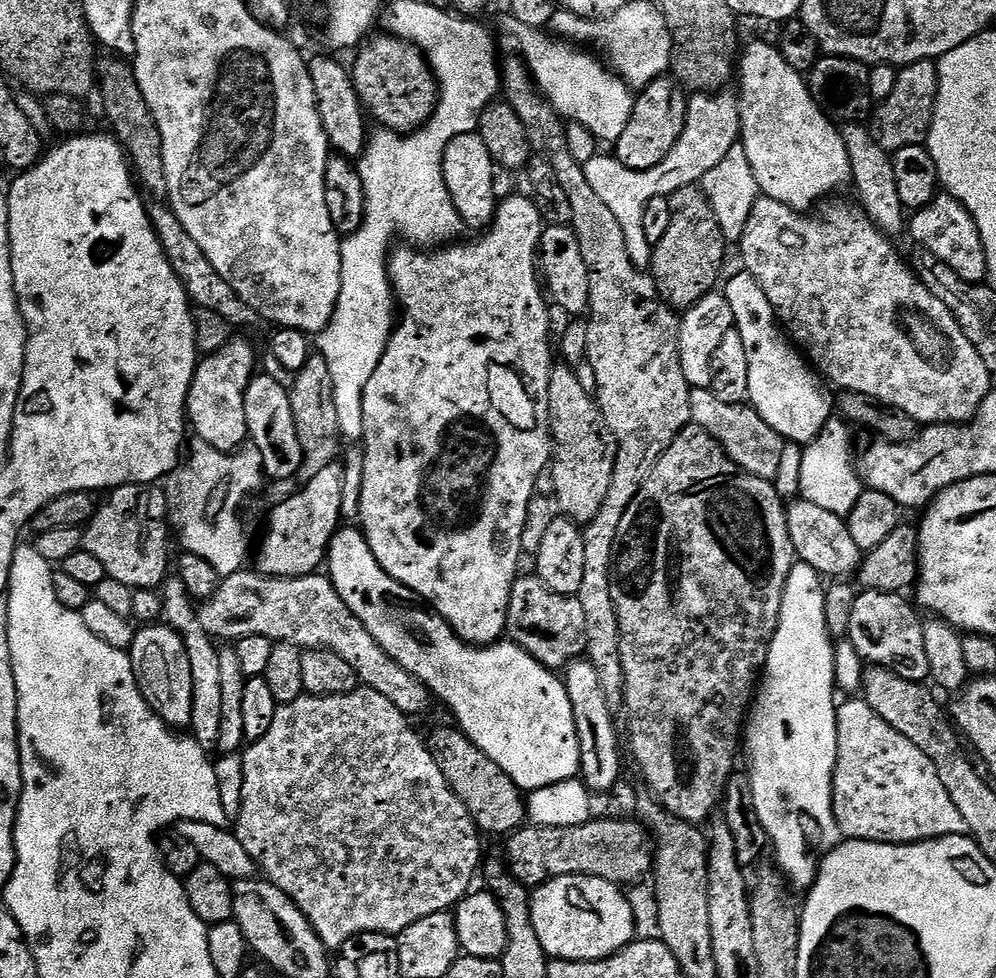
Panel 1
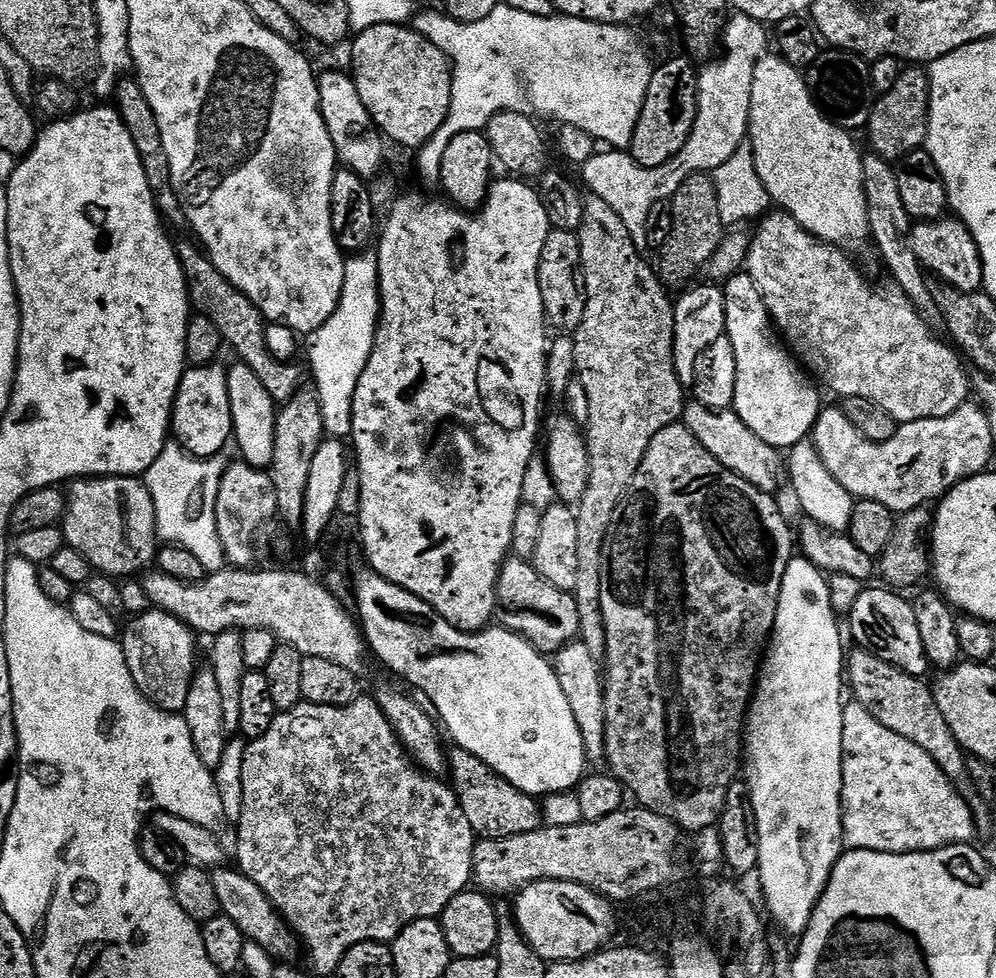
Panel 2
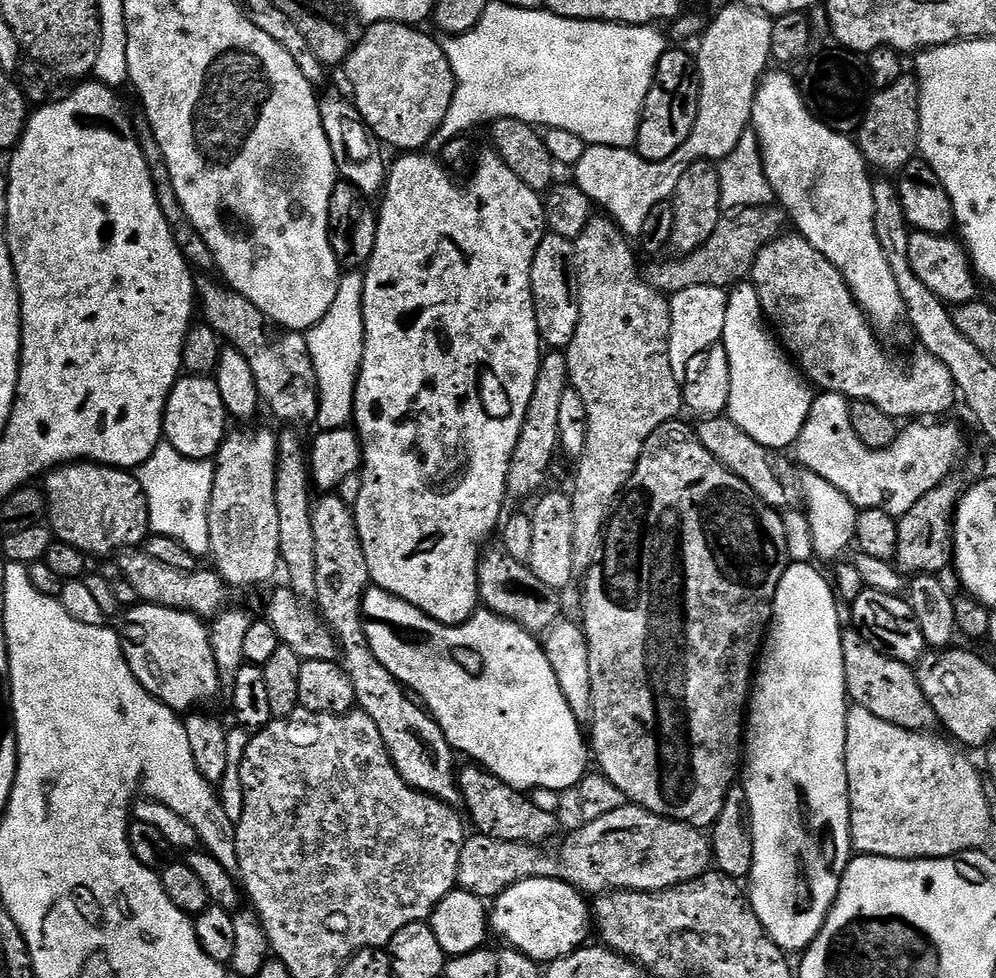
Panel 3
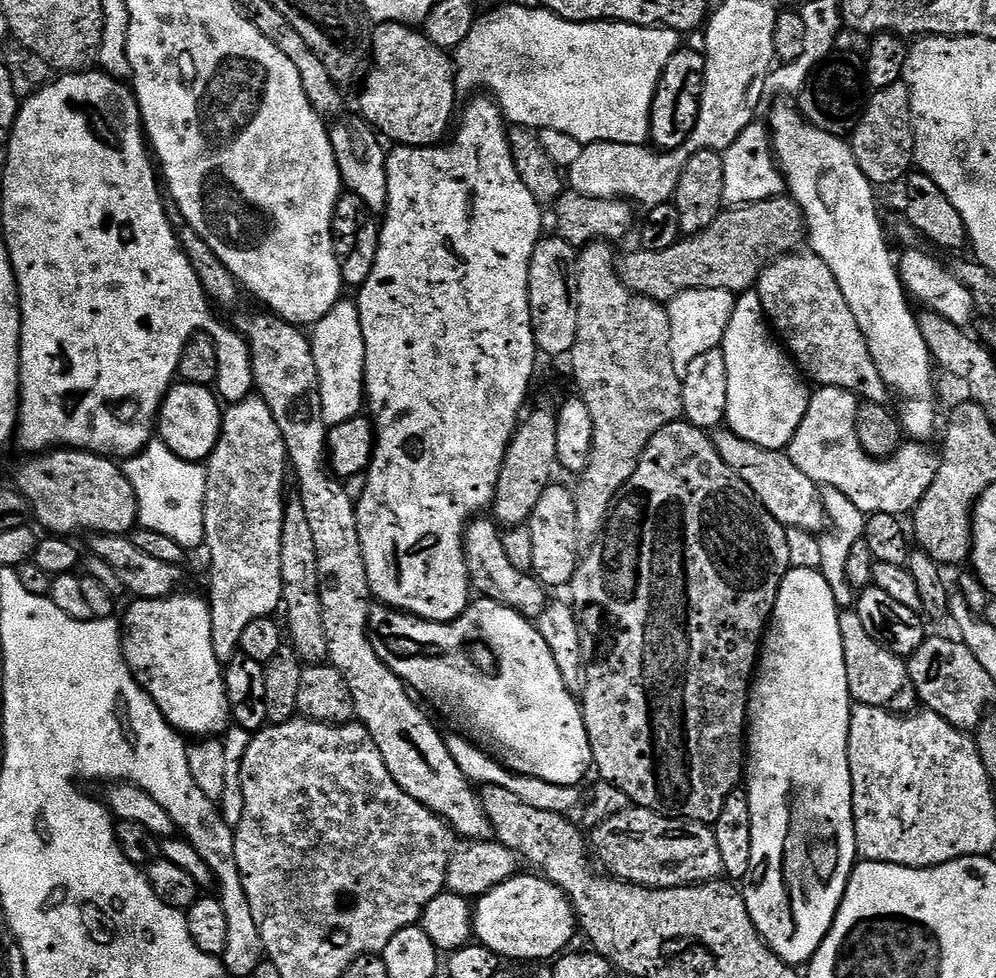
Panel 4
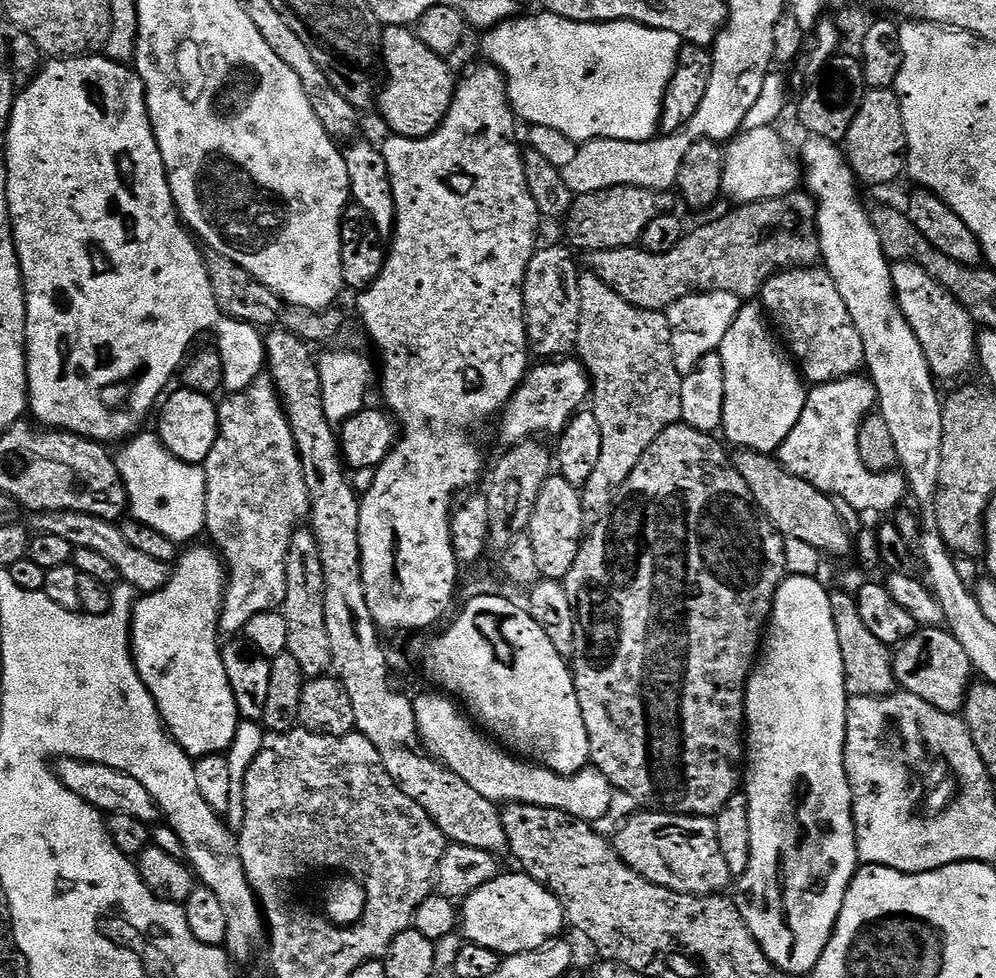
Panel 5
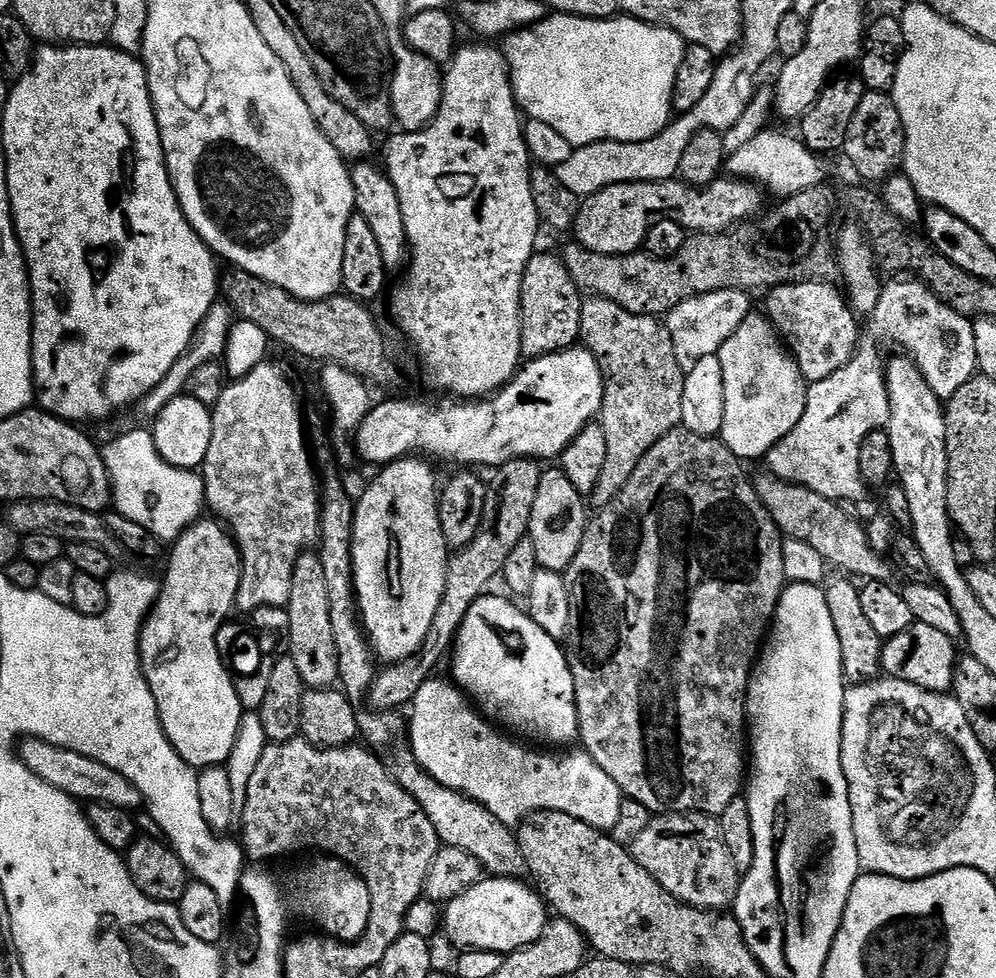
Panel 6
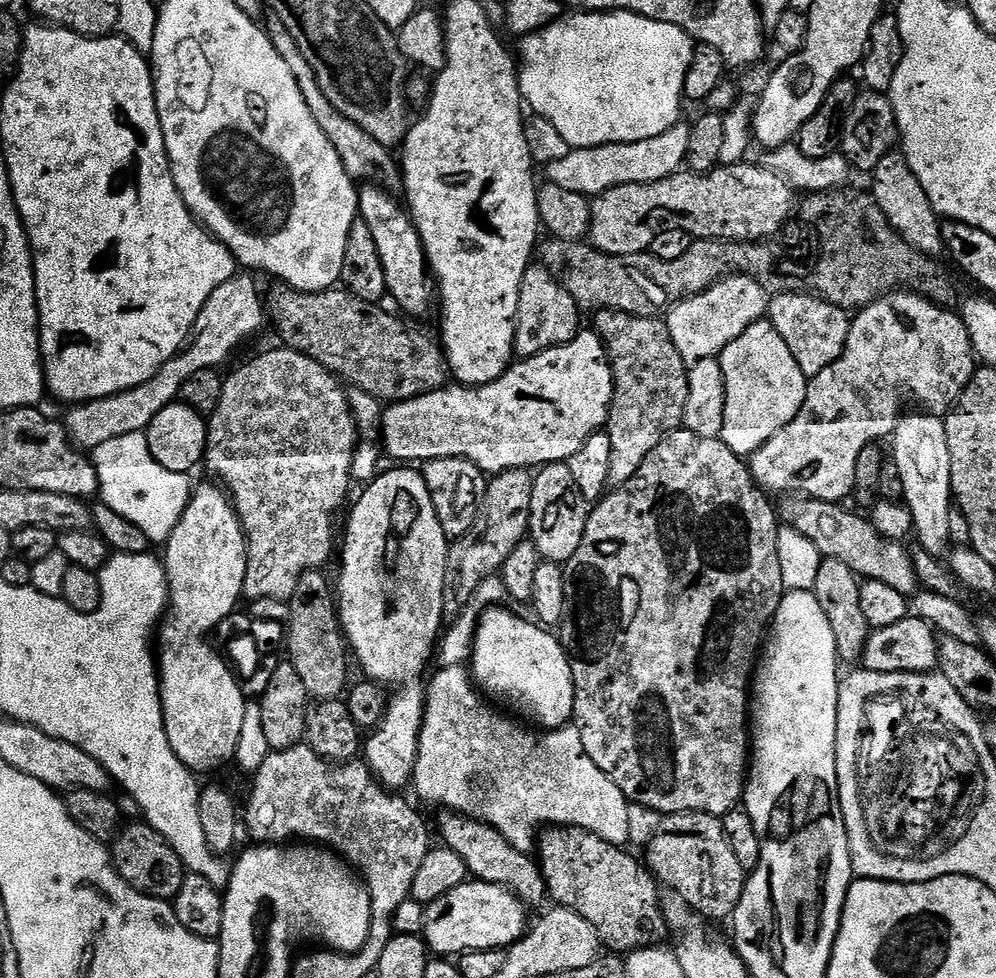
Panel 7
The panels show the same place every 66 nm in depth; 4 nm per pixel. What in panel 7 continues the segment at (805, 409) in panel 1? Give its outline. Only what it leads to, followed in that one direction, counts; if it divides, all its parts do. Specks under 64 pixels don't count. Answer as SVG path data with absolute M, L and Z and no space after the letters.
M765 318L751 324L745 332L738 334L730 346L726 346L718 357L722 366L722 374L726 382L726 414L722 422L720 439L742 458L751 457L763 444L770 442L778 430L785 428L802 410L802 402L806 402L809 377L798 370L798 362L794 362L794 354L790 354L790 346L782 339L782 334L774 330L772 321Z

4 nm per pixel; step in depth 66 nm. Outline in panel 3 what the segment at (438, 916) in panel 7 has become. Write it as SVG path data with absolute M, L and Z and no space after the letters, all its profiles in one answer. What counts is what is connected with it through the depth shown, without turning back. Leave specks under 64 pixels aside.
M530 878L510 886L501 896L497 896L490 908L490 928L505 941L505 945L517 948L522 954L526 954L531 960L537 962L551 962L576 952L589 943L588 931L594 928L594 917L589 901L585 893L578 891L561 880L550 878Z

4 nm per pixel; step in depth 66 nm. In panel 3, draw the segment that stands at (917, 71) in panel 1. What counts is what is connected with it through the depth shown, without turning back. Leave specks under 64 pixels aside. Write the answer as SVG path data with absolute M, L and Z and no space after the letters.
M905 74L898 78L898 82L879 89L869 99L868 109L858 129L858 143L860 152L864 155L869 169L882 172L880 174L899 174L907 164L917 159L920 146L920 84L915 75Z

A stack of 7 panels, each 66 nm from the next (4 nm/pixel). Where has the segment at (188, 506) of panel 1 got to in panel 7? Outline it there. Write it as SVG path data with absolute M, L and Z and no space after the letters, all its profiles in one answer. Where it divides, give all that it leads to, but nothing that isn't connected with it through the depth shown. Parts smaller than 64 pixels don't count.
M144 432L110 438L110 442L102 442L102 446L91 449L90 459L98 474L98 496L103 504L110 506L110 510L118 510L122 518L130 518L148 541L167 542L192 497L193 477L187 472L171 472L166 466L158 466L150 454Z

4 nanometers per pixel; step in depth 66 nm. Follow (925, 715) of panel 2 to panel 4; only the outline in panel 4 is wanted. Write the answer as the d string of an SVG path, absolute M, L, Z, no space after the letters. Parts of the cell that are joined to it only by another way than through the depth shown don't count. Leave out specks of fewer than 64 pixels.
M855 610L841 611L838 630L842 630L842 658L846 662L846 682L853 701L897 714L911 713L917 707L918 697L910 682L905 657L895 656L890 650L878 646Z

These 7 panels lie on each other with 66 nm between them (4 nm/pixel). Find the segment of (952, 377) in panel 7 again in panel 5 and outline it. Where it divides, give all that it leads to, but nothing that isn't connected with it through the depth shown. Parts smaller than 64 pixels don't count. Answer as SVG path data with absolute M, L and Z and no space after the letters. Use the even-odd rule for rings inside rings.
M909 260L895 261L892 264L892 290L896 306L914 330L933 373L960 372L974 364L978 356L977 325L973 324L968 311L938 281L930 278L922 266ZM864 374L845 376L843 380L815 385L809 391L808 401L802 410L802 418L798 418L798 426L794 426L794 430L790 430L790 434L778 449L780 465L790 474L810 482L819 492L826 492L836 500L845 500L859 514L866 514L866 512L892 514L905 503L906 498L900 495L900 492L884 492L884 488L856 488L858 430L860 423L869 416L877 404L876 387Z

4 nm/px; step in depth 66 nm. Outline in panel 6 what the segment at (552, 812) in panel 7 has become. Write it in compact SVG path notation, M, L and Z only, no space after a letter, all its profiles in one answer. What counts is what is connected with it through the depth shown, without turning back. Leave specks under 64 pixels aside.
M433 678L424 683L418 694L414 694L410 711L412 720L410 716L406 724L406 736L412 739L410 751L422 770L426 770L426 774L430 774L434 782L469 796L474 802L490 810L490 814L494 814L498 822L519 826L535 812L561 812L601 830L615 829L622 799L620 787L616 785L614 778L610 778L610 774L606 774L606 770L602 770L602 766L598 766L598 762L588 757L587 752L577 750L568 753L568 750L564 750L561 751L564 752L561 756L555 756L552 753L555 751L525 746L519 739L505 734L495 723L485 719L470 703L469 697L448 678Z

